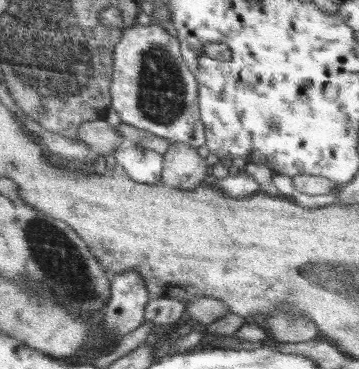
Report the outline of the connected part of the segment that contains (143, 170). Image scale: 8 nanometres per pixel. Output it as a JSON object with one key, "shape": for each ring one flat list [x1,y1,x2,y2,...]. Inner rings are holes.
{"shape":[[126,144,120,146,120,148,116,148,112,155,116,158,116,165,121,166,133,181,152,185,153,182,161,178,164,158,158,152,155,152,155,150]]}

